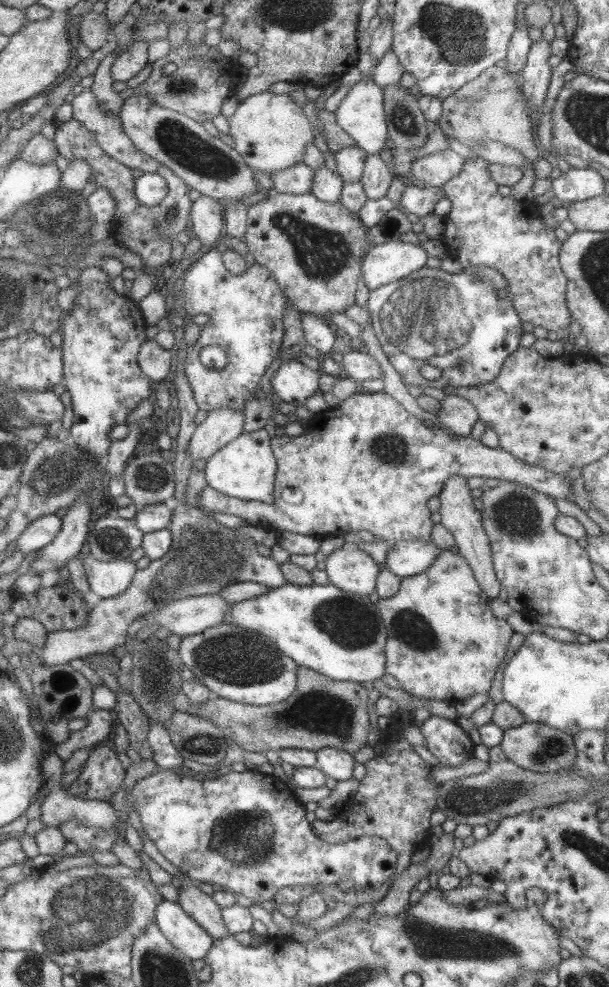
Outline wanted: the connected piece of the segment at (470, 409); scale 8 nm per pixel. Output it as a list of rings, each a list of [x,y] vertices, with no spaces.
[[[446,394],[440,402],[440,411],[436,413],[437,424],[457,436],[468,436],[473,424],[478,421],[476,408],[466,399]]]

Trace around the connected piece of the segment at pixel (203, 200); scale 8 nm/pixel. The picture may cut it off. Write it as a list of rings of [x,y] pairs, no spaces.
[[[200,195],[191,203],[188,233],[203,246],[214,248],[215,240],[221,238],[219,234],[223,228],[223,217],[217,199]]]

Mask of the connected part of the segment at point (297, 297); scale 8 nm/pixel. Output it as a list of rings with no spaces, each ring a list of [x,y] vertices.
[[[310,192],[269,193],[246,208],[243,240],[255,263],[271,272],[283,297],[297,312],[331,316],[355,305],[366,227],[340,201],[323,202]]]

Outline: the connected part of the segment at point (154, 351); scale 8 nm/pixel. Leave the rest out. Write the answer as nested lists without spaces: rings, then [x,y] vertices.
[[[154,340],[143,342],[137,354],[137,367],[153,383],[161,381],[169,372],[171,352]]]

